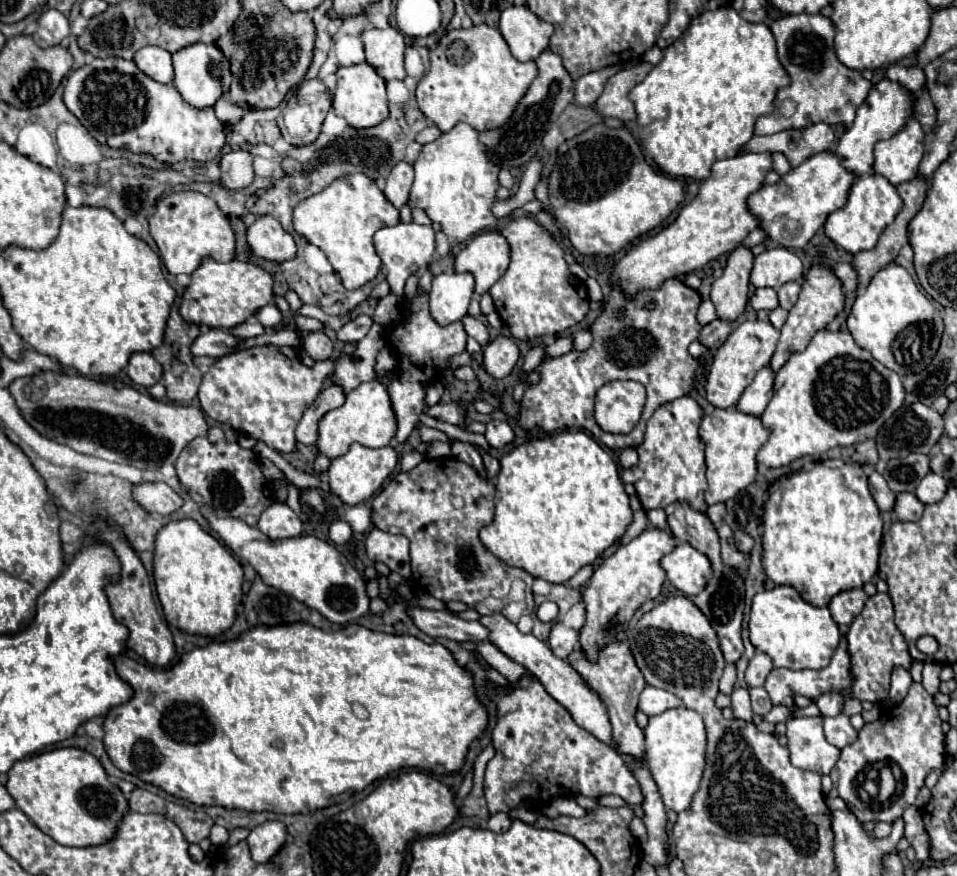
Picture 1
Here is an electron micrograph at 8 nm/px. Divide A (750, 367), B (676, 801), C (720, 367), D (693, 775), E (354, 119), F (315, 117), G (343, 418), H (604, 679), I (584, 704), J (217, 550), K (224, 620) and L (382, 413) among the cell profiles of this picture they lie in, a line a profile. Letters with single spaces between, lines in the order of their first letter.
A C
B D
E
F
G L
H
I
J K

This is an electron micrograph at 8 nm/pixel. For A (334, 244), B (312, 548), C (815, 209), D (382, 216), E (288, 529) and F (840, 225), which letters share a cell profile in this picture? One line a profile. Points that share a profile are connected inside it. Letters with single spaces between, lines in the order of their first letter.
A D
B
C
E
F

